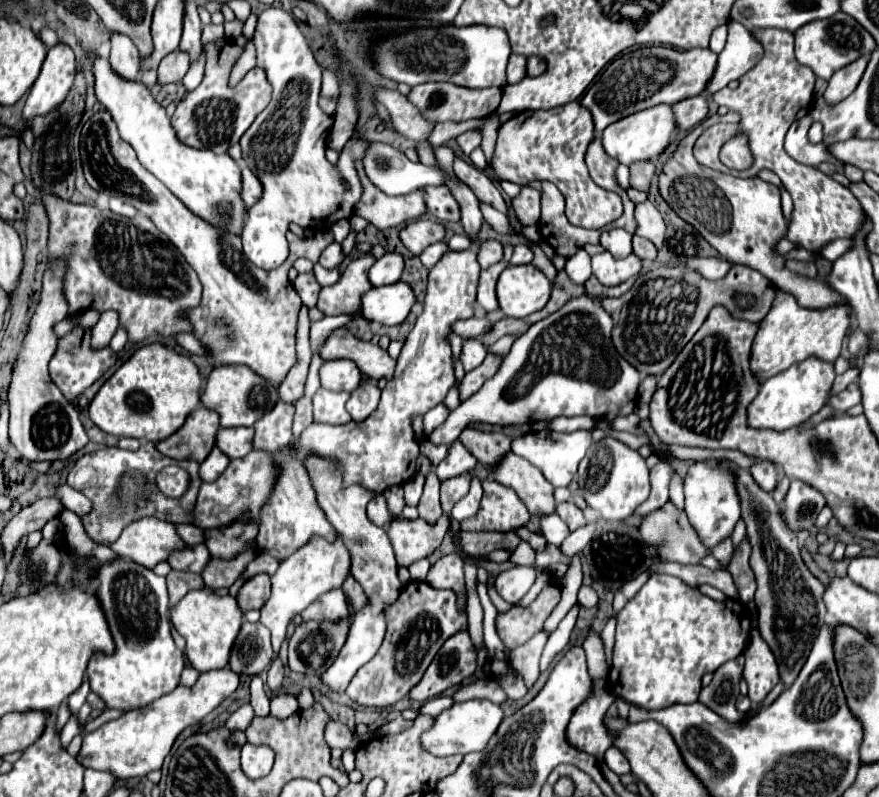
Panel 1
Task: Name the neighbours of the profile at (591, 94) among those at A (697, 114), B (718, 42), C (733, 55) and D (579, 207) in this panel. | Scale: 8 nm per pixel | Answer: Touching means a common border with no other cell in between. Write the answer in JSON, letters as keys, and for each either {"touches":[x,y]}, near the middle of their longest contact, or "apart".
{"A":{"touches":[688,97]},"B":{"touches":[713,51]},"C":{"touches":[713,73]},"D":{"touches":[590,114]}}

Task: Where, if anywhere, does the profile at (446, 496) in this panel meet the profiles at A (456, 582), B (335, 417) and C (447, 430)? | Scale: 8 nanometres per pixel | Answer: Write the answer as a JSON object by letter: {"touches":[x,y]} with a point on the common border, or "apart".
{"A":"apart","B":"apart","C":"apart"}

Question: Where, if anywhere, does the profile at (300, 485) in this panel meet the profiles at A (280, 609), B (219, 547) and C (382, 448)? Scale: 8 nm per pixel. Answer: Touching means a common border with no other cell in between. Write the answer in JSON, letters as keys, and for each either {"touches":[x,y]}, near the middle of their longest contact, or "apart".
{"A":{"touches":[307,543]},"B":{"touches":[256,535]},"C":{"touches":[297,461]}}

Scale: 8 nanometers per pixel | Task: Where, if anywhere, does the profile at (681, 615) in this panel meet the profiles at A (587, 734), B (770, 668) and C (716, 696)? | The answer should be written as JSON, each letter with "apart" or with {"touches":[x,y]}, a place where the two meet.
{"A":{"touches":[607,687]},"B":{"touches":[748,639]},"C":{"touches":[728,661]}}

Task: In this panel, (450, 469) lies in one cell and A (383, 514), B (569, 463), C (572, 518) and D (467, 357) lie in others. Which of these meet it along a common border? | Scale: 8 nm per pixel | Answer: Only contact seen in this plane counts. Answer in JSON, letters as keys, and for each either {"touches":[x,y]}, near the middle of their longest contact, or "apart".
{"A":"apart","B":"apart","C":"apart","D":"apart"}

